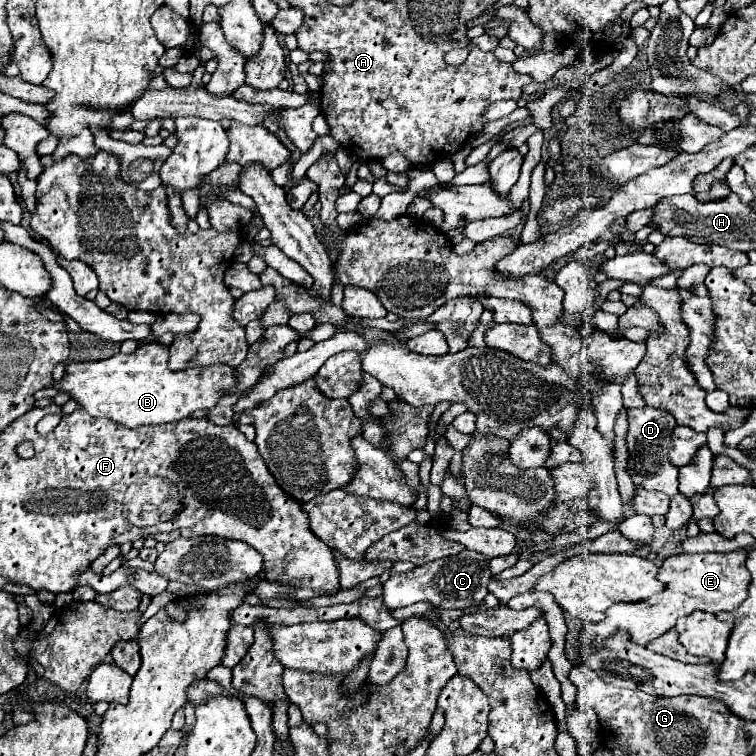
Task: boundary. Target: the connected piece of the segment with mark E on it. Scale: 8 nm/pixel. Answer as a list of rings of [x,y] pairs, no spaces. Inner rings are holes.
[[[737,549],[731,553],[705,553],[705,555],[681,553],[681,555],[673,555],[665,559],[657,579],[669,585],[669,591],[655,593],[653,597],[649,597],[649,601],[613,605],[605,611],[605,619],[601,623],[583,623],[577,635],[581,663],[585,663],[585,657],[589,657],[589,653],[601,649],[603,643],[619,631],[631,637],[633,643],[645,647],[647,643],[651,643],[653,639],[657,639],[659,635],[675,627],[675,621],[679,617],[685,617],[697,609],[713,613],[713,615],[721,611],[737,609],[739,603],[747,597],[747,587],[751,579],[745,567],[745,557],[747,557],[747,551]]]

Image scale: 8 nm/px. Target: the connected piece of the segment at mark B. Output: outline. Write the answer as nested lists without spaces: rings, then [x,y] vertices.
[[[151,341],[139,345],[131,355],[117,353],[103,361],[69,363],[61,381],[55,381],[53,387],[59,393],[67,393],[93,417],[101,415],[125,427],[139,427],[179,421],[197,409],[209,409],[217,405],[225,389],[233,389],[237,385],[237,377],[229,365],[211,365],[173,373],[167,369],[167,359],[169,347]]]

